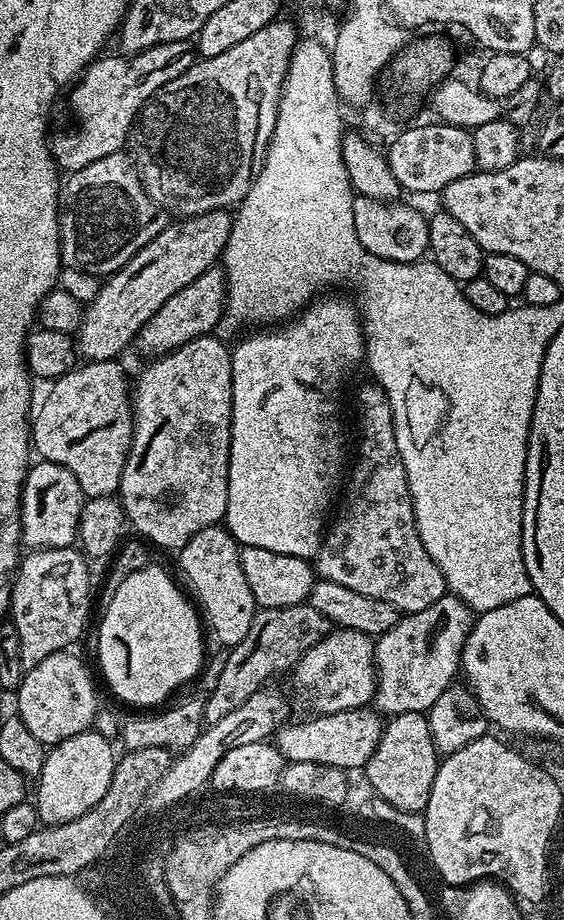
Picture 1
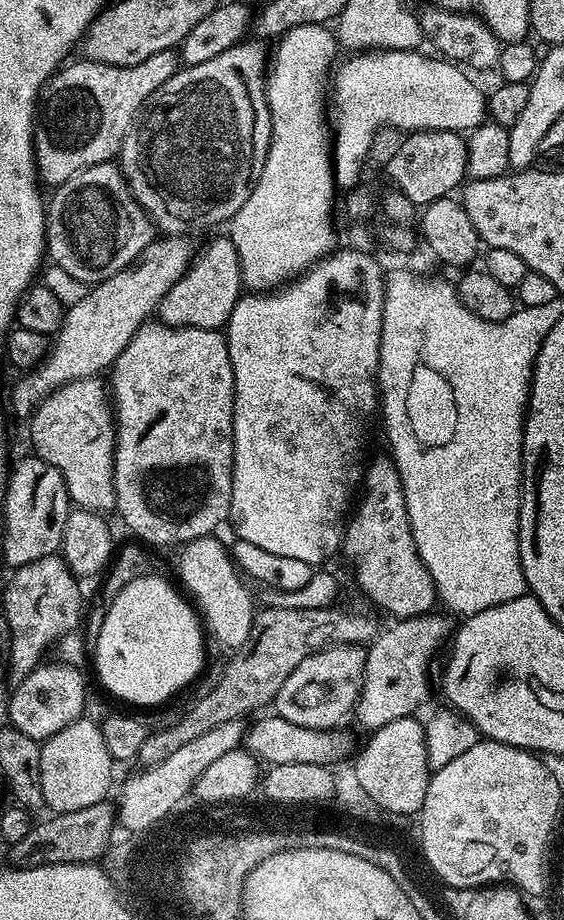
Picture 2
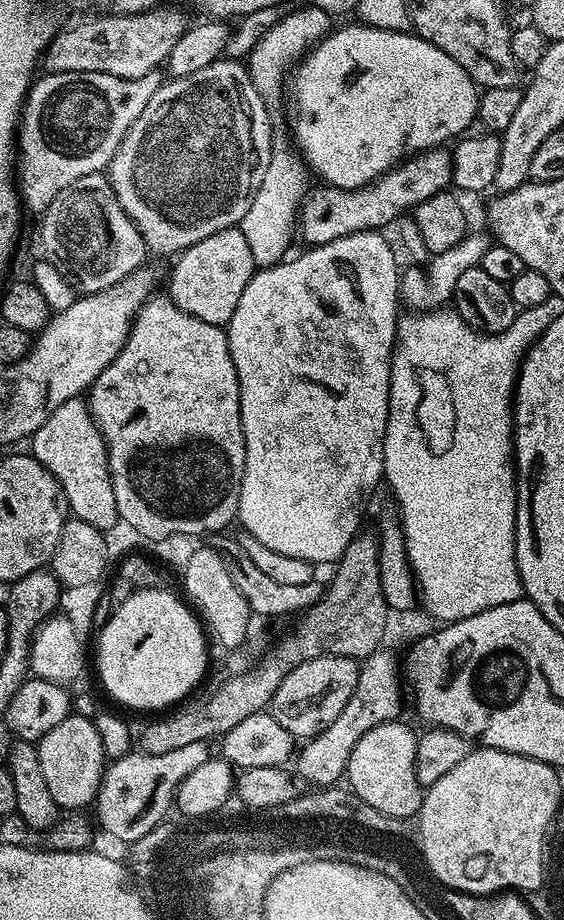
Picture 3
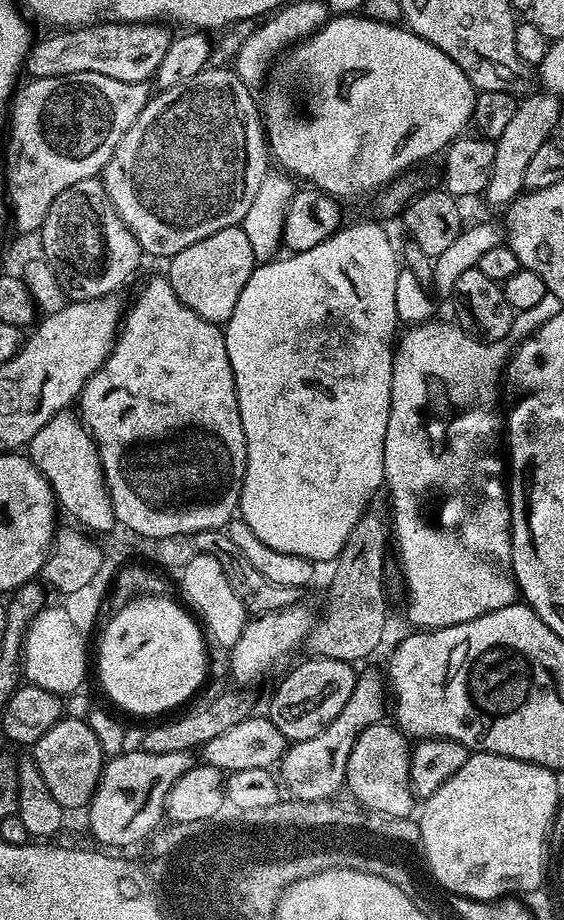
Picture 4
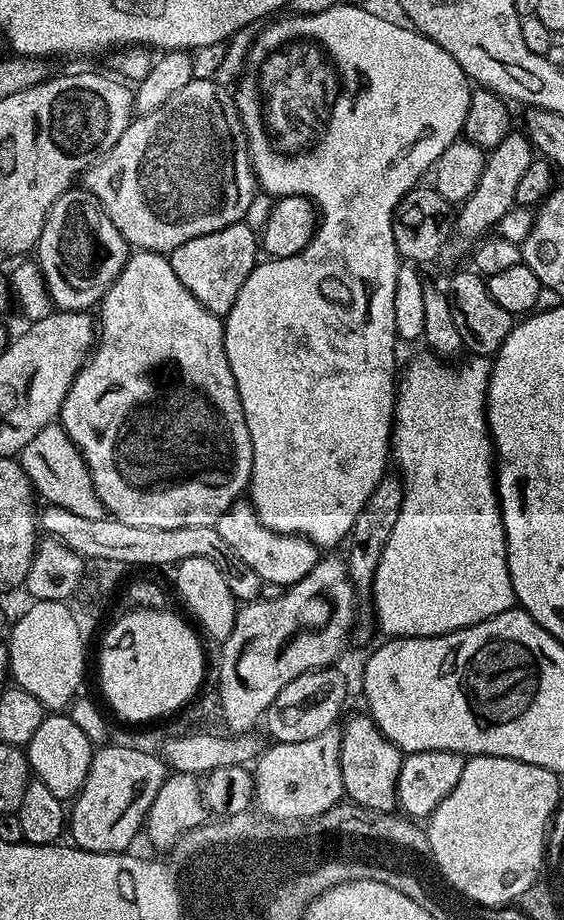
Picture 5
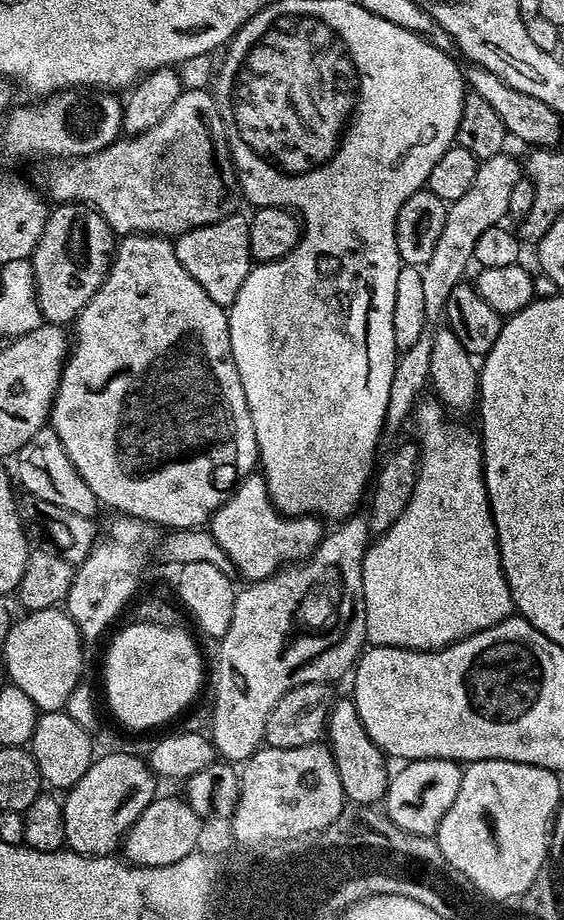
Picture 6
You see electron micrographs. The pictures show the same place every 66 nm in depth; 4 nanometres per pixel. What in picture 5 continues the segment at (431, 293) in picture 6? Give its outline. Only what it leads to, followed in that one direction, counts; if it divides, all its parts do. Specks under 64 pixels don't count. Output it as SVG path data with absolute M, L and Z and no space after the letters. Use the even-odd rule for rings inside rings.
M512 130L504 141L487 153L482 170L482 178L478 186L474 186L474 194L466 198L454 216L454 232L457 237L476 242L489 230L499 225L503 216L513 211L518 194L518 181L526 175L526 169L534 158L534 149L528 137L519 131Z

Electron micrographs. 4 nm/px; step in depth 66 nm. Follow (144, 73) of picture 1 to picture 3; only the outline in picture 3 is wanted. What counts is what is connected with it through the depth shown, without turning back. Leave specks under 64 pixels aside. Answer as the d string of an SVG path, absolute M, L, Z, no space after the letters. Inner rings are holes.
M159 71L142 74L142 78L114 78L114 74L97 72L49 72L41 75L24 97L16 138L16 162L14 175L18 185L18 195L23 207L35 214L42 214L54 198L70 182L86 178L86 174L104 172L114 154L120 149L126 130L146 110L146 102L160 88L162 76Z

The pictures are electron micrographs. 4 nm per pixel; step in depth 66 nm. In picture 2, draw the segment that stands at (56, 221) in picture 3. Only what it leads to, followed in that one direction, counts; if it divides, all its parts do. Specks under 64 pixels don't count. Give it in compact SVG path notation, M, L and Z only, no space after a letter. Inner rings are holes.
M116 162L95 164L74 174L65 184L55 185L56 192L46 204L46 256L66 274L78 278L83 284L95 286L106 278L118 274L142 254L142 250L154 239L154 225L128 188L120 165Z

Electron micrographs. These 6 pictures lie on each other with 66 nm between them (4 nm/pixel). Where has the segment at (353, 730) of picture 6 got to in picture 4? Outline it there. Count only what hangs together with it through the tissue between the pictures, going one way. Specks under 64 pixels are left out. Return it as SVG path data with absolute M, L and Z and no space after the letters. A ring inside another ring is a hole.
M388 722L366 726L366 730L362 730L362 734L358 734L354 742L354 750L350 750L344 775L347 791L352 791L351 799L362 807L383 815L411 817L412 800L414 801L410 782L411 757L409 737L399 728Z

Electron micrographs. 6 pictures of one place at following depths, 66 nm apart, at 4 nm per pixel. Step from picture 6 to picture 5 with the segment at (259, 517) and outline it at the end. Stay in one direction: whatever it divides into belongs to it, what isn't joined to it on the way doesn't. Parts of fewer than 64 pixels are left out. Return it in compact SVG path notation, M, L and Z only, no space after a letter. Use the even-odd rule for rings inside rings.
M248 502L231 504L214 527L218 534L222 534L226 546L230 546L230 550L234 550L234 554L238 554L238 558L242 558L242 562L246 562L246 566L250 566L250 570L261 576L268 586L297 584L322 559L316 545L308 541L307 536L284 536L281 532L271 532Z

